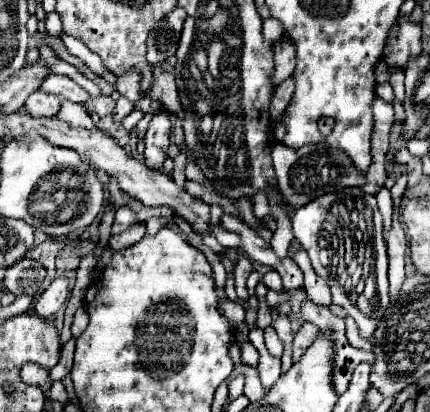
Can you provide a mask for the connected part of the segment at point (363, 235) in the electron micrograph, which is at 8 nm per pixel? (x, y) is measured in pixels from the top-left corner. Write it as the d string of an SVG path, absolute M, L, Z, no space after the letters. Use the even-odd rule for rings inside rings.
M342 189L338 193L322 195L308 205L300 207L292 215L292 233L298 243L308 251L314 271L330 285L332 301L348 311L350 317L356 319L360 327L360 335L370 339L374 335L380 317L388 309L388 255L386 255L386 241L382 235L382 215L376 207L376 197L364 193L362 189Z

